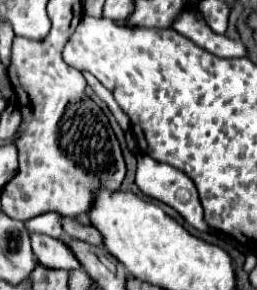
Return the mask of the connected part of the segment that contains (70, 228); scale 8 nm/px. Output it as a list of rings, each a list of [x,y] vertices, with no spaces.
[[[61,218],[61,226],[67,236],[101,246],[101,234],[97,234],[97,230],[93,230],[93,226],[81,224],[77,218]]]

